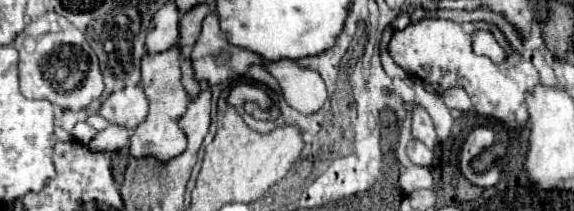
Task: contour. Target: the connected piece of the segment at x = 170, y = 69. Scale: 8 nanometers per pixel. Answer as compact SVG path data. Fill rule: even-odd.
M169 48L167 52L161 52L159 56L145 54L141 60L141 86L149 100L149 114L133 130L131 140L129 140L129 154L135 158L153 156L159 162L167 162L179 156L187 146L187 138L183 136L183 130L179 128L179 120L189 104L189 96L181 84L179 48Z

